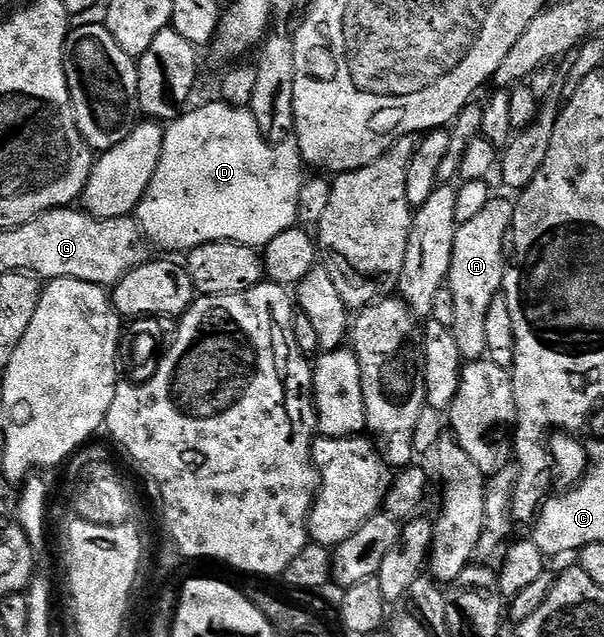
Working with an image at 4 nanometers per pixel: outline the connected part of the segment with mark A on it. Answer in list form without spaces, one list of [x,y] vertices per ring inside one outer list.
[[[493,197],[491,202],[474,216],[474,220],[459,223],[454,246],[454,256],[448,273],[447,289],[452,290],[452,314],[456,322],[451,323],[456,333],[458,348],[465,359],[480,360],[488,353],[486,338],[486,316],[496,298],[504,289],[506,269],[506,247],[510,242],[512,217],[516,212],[513,199]]]

